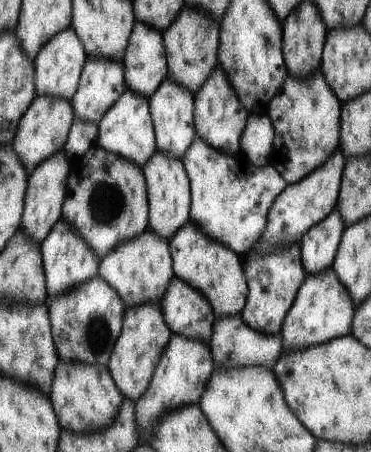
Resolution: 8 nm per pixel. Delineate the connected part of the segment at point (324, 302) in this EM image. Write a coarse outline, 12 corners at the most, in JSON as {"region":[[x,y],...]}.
{"region":[[333,268],[307,275],[284,348],[352,336],[352,296]]}

